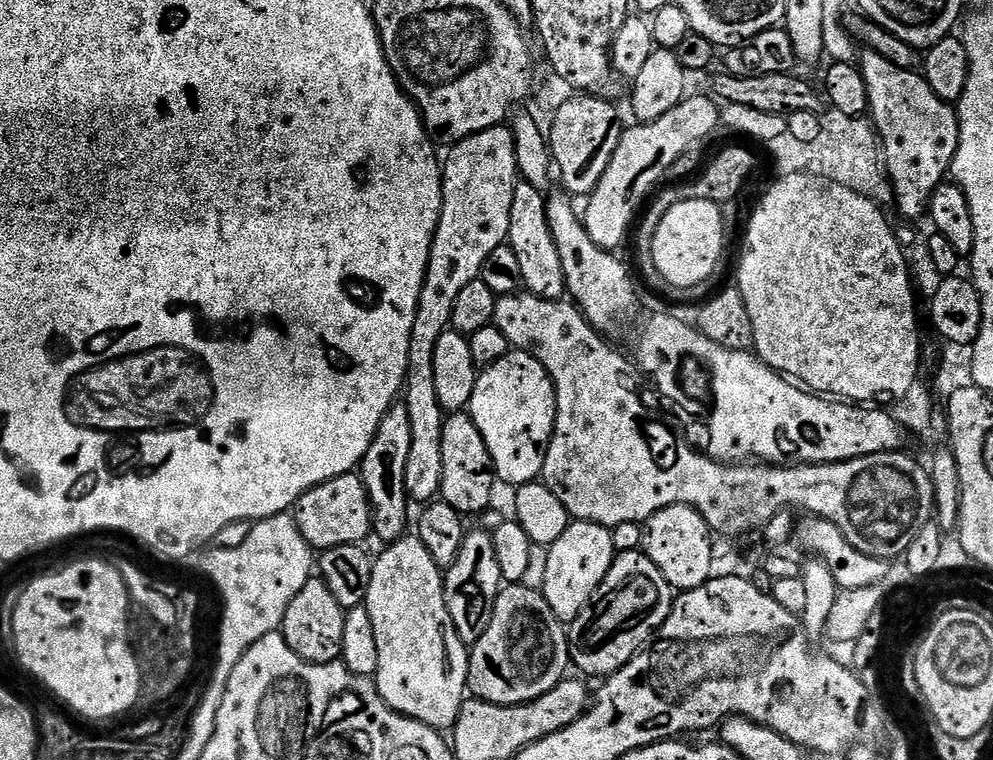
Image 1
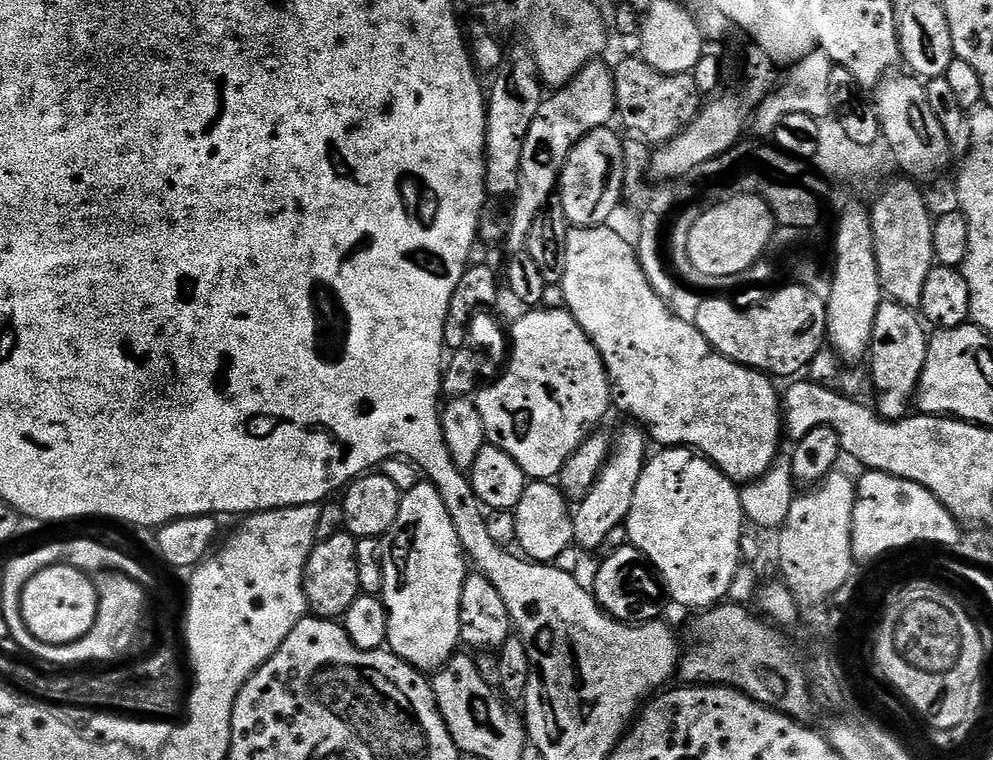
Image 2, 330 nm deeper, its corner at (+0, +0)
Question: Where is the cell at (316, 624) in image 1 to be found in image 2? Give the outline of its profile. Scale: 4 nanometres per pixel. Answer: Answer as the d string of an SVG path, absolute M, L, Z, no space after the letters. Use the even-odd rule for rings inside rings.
M343 530L337 532L337 536L317 542L304 564L304 602L307 611L321 620L339 621L362 594L356 566L357 541Z

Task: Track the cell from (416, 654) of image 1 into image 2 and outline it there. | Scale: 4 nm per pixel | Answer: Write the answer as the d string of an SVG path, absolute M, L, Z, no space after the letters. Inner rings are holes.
M416 482L410 491L401 495L398 518L383 537L382 551L379 553L382 574L379 595L383 599L388 619L387 647L392 647L393 654L398 659L405 660L410 667L421 668L422 671L428 672L427 674L432 674L443 668L458 652L458 610L466 575L466 556L458 542L452 519L444 509L439 489L430 482L423 483Z

